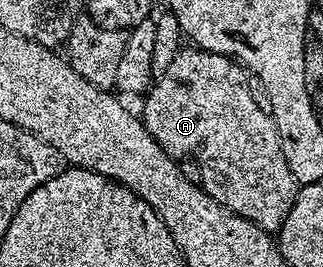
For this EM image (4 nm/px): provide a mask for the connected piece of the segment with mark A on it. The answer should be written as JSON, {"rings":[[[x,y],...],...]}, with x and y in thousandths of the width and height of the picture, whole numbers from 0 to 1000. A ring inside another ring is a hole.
{"rings":[[[601,172],[576,176],[520,232],[505,288],[495,300],[489,288],[452,348],[437,416],[443,464],[529,584],[594,584],[616,610],[616,644],[628,655],[622,697],[675,764],[808,846],[824,869],[861,873],[932,693],[895,637],[895,607],[882,607],[858,457],[839,423],[839,386],[814,311],[712,210],[659,202]]]}

